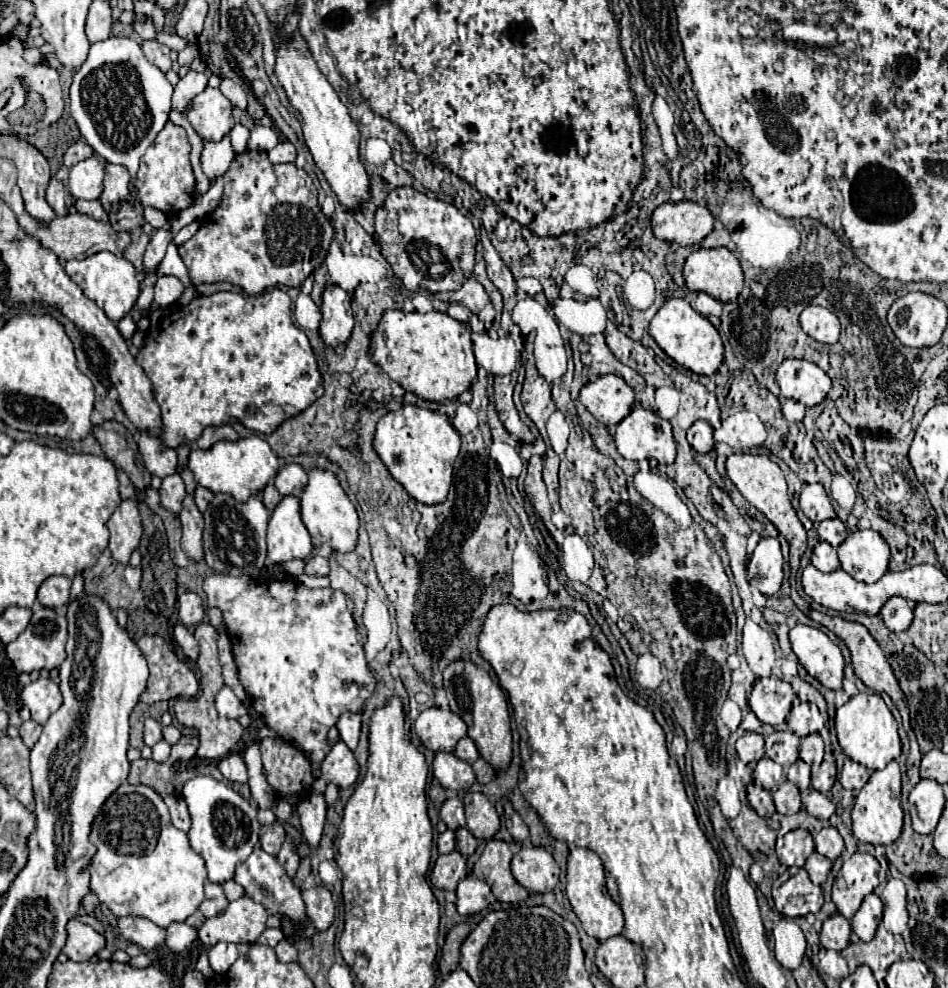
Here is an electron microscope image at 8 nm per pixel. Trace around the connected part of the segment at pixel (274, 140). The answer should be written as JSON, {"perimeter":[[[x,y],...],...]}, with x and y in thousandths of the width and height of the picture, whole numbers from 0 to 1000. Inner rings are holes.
{"perimeter":[[[269,127],[263,139],[263,151],[265,153],[286,153],[294,145],[294,137],[288,129]]]}

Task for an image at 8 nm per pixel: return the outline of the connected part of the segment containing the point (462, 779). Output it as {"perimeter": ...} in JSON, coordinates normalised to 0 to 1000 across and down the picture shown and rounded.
{"perimeter":[[[459,762],[457,784],[465,797],[474,801],[493,801],[501,793],[497,774],[486,770],[480,762]]]}

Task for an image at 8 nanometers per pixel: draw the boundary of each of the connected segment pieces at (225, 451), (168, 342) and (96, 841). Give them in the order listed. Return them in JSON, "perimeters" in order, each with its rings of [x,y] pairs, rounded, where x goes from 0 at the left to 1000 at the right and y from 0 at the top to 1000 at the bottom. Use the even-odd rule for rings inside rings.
{"perimeters":[[[[265,440],[248,448],[231,446],[220,456],[204,454],[199,461],[199,475],[204,477],[208,491],[216,491],[216,495],[225,499],[246,501],[250,507],[261,507],[265,501],[275,499],[275,495],[280,495],[280,491],[292,481],[294,465],[277,442]]],[[[294,290],[284,295],[284,297],[275,297],[275,299],[267,299],[267,301],[265,299],[256,301],[256,297],[248,297],[248,295],[231,295],[231,297],[225,297],[220,301],[216,301],[216,299],[204,301],[199,309],[195,309],[187,315],[180,315],[178,319],[172,319],[170,325],[155,335],[153,347],[151,347],[151,351],[145,359],[145,367],[151,371],[151,376],[155,378],[155,382],[164,390],[164,404],[170,412],[170,420],[172,420],[172,440],[170,440],[170,444],[176,452],[182,452],[182,454],[193,450],[193,448],[204,448],[214,438],[214,434],[220,432],[220,430],[237,430],[237,428],[244,428],[248,424],[252,424],[252,426],[256,424],[256,430],[261,434],[267,434],[267,436],[273,436],[273,438],[286,438],[301,424],[311,422],[313,418],[324,414],[330,406],[334,406],[341,400],[341,394],[339,394],[341,386],[339,386],[339,378],[334,373],[330,353],[326,349],[326,343],[307,325],[307,303]]],[[[132,790],[126,799],[121,799],[107,817],[107,823],[102,823],[94,851],[102,857],[102,863],[92,876],[96,886],[94,900],[104,908],[104,914],[115,918],[121,928],[145,926],[168,938],[178,938],[185,932],[195,932],[210,920],[214,912],[214,896],[218,892],[216,871],[201,859],[197,843],[182,837],[172,807],[159,797],[138,795]]]]}

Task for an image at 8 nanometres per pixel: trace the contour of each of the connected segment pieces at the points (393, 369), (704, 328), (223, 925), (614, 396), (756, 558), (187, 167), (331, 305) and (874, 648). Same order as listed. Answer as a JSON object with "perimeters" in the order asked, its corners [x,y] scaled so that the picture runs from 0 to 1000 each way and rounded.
{"perimeters":[[[[408,313],[393,335],[389,361],[410,380],[410,384],[448,406],[463,408],[482,404],[503,382],[495,333],[488,327],[476,323],[472,317],[463,315],[444,319],[440,315],[427,317]]],[[[704,303],[701,309],[687,323],[685,339],[693,345],[693,349],[718,371],[735,378],[735,380],[752,380],[763,367],[763,345],[756,333],[748,327],[748,323],[739,321],[729,313],[723,303]]],[[[256,906],[254,910],[242,914],[231,928],[216,930],[216,934],[210,938],[210,950],[220,959],[229,952],[267,954],[282,938],[280,932],[280,918]]],[[[636,380],[613,392],[611,406],[638,432],[647,434],[659,420],[666,418],[670,398],[651,380]]],[[[805,544],[799,550],[788,572],[788,586],[805,602],[815,602],[822,598],[826,588],[826,562],[820,546]]],[[[176,124],[174,131],[166,137],[164,145],[149,159],[149,167],[142,183],[145,201],[151,207],[159,207],[176,218],[187,218],[189,214],[199,210],[206,199],[206,177],[199,163],[199,155],[201,155],[201,147],[195,131]]],[[[345,286],[341,293],[339,317],[341,317],[336,331],[339,343],[343,345],[343,349],[360,353],[370,341],[370,333],[374,327],[370,313],[370,299],[362,295],[358,288]]],[[[855,618],[853,624],[855,624],[858,629],[862,629],[862,631],[866,631],[866,633],[870,633],[870,635],[872,635],[874,639],[879,639],[887,649],[891,649],[893,657],[898,659],[898,671],[900,671],[902,683],[904,683],[917,697],[921,697],[923,701],[934,699],[934,701],[942,707],[942,712],[946,714],[946,718],[948,718],[948,722],[950,722],[950,726],[953,726],[953,736],[959,738],[959,718],[957,718],[957,712],[955,712],[955,703],[953,703],[953,699],[950,699],[950,695],[948,695],[948,691],[946,691],[946,687],[944,687],[944,683],[942,683],[940,673],[938,673],[936,667],[934,667],[934,663],[931,663],[927,651],[919,645],[919,641],[917,641],[908,631],[891,629],[891,627],[887,627],[887,624],[874,624],[874,622],[864,620],[864,618]]]]}

